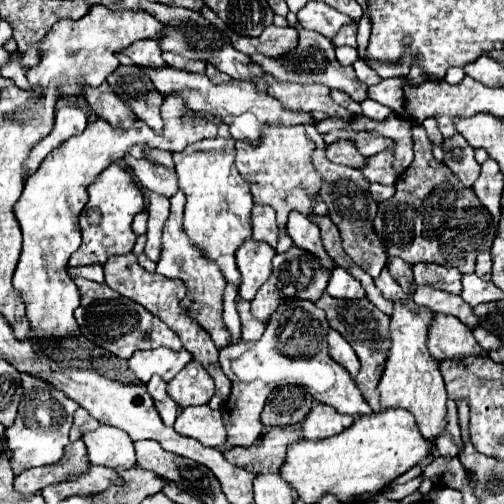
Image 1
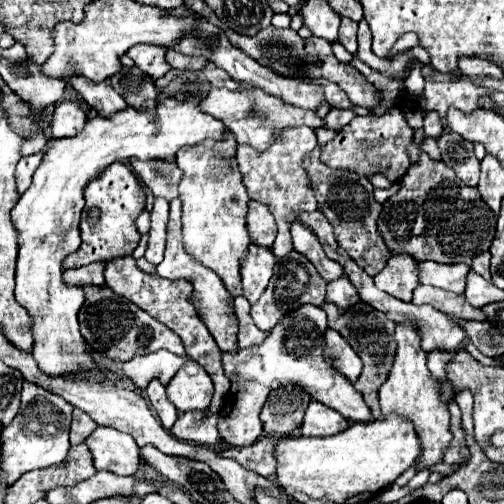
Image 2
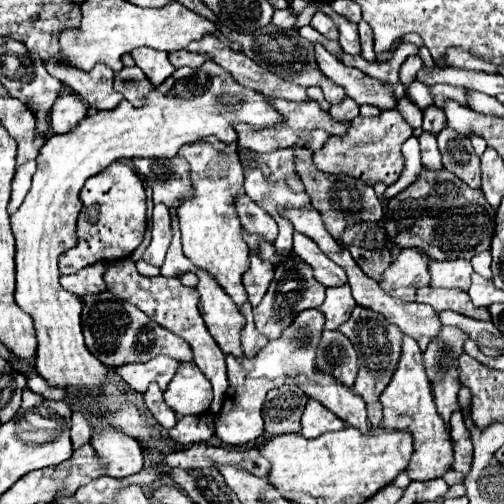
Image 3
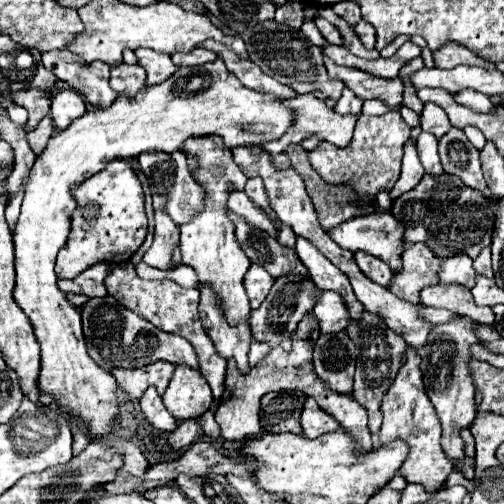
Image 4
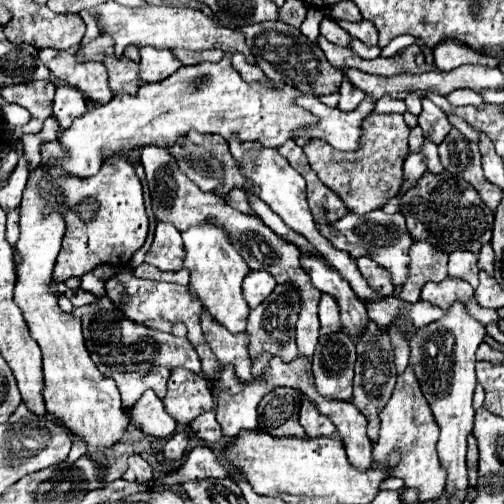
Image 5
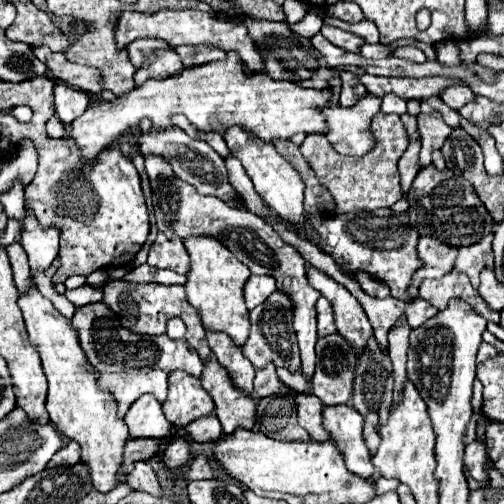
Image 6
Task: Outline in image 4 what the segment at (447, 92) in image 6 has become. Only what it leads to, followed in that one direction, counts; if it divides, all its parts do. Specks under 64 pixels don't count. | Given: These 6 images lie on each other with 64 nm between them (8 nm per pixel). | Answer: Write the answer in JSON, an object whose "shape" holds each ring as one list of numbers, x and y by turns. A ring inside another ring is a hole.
{"shape":[[476,90,456,92,452,98,454,98,458,104,468,106,468,108,472,108,472,110,476,110,476,112,490,112,490,110,496,108,486,94,480,94,480,92,476,92]]}

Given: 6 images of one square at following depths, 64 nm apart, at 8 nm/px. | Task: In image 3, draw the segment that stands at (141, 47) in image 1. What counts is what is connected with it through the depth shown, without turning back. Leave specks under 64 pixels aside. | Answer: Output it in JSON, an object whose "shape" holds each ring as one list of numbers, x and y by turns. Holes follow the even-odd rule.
{"shape":[[136,48,132,50,132,58,136,60,136,66,148,76,152,86,162,84,176,68,170,64,166,52,156,52,154,48]]}

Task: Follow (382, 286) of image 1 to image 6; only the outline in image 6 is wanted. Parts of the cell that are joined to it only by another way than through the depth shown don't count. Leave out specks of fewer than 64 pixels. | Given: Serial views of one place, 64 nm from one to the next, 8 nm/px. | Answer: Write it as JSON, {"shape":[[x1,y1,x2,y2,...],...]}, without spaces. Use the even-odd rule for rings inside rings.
{"shape":[[420,236,418,256,424,260,424,268,416,272,414,286,412,286,412,290,408,290,414,298,418,296,418,286,424,278,440,278,454,268,454,260,458,256,458,250,432,238,432,236]]}

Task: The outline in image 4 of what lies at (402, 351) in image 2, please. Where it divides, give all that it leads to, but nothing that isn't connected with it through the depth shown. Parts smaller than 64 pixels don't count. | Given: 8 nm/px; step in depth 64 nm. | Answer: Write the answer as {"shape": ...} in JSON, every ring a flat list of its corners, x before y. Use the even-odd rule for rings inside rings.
{"shape":[[408,348,406,354,408,354,408,360,400,368,400,372,398,372,394,384,390,386,388,394,384,396,384,402,380,408,384,422,380,428,378,446,390,444,394,440,404,440,410,450,408,450,404,464,398,470,400,476,408,484,420,484,420,486,424,486,426,492,436,492,438,488,444,486,448,474,452,472,452,462,444,456,444,450,440,448,442,428,440,428,440,420,436,416,436,410,432,408,432,402,428,400,428,396,424,392,422,372,418,368,420,358,416,356,414,348]]}

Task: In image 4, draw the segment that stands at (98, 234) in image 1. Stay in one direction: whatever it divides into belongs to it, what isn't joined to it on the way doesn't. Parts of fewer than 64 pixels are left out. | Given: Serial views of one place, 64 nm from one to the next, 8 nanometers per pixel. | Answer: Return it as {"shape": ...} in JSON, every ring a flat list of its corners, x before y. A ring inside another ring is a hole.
{"shape":[[112,160,106,168,82,184,72,188,76,210,70,216,70,234,66,246,58,252,56,276,74,278,86,268,106,262,122,264,142,246,148,232,148,218,144,214,144,192,134,168,126,160]]}

